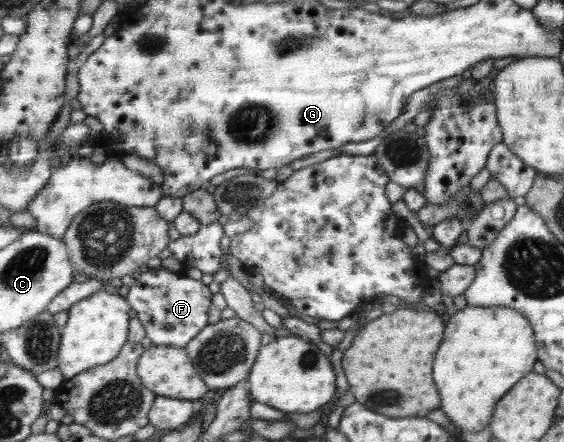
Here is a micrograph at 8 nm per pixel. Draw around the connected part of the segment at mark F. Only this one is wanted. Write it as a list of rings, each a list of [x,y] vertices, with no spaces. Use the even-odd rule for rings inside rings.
[[[163,267],[145,268],[135,275],[135,279],[126,300],[152,344],[186,347],[209,325],[210,295],[213,294],[202,281],[186,277],[183,271],[173,273]]]

